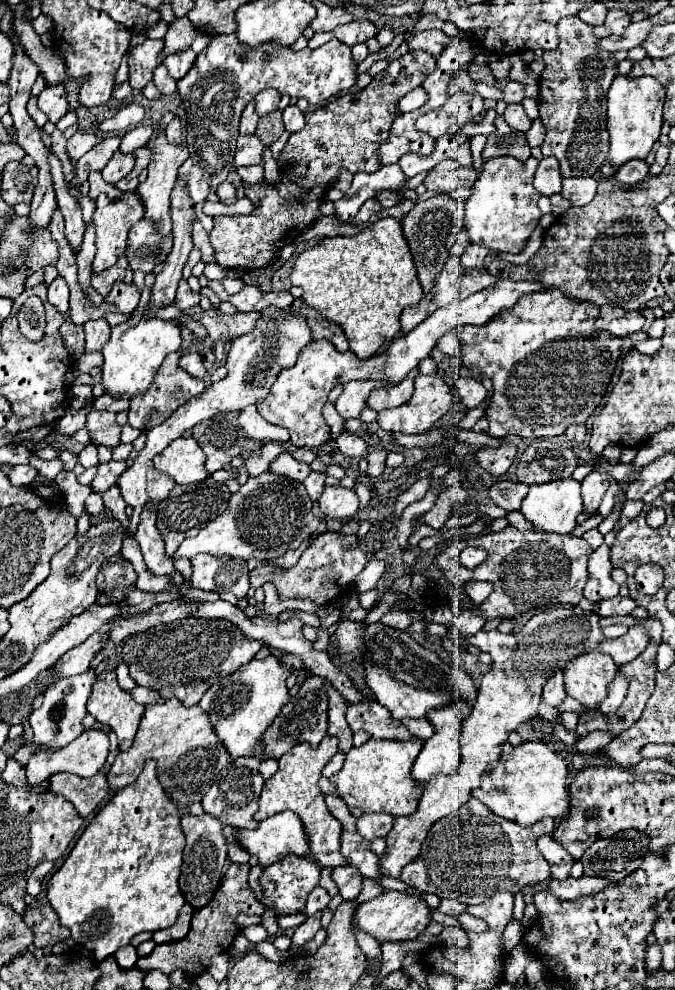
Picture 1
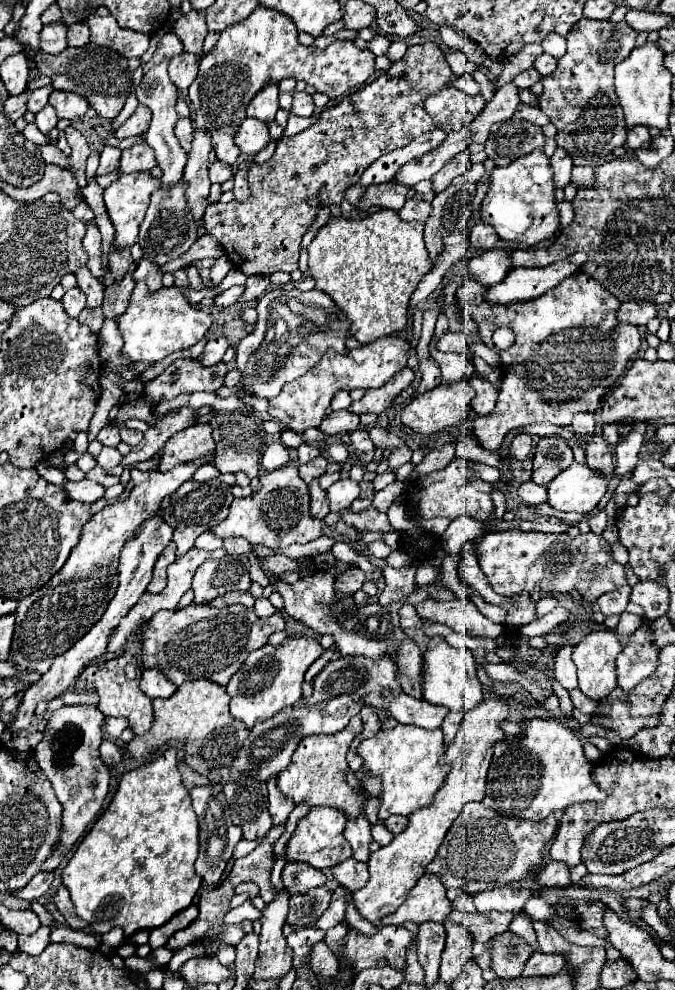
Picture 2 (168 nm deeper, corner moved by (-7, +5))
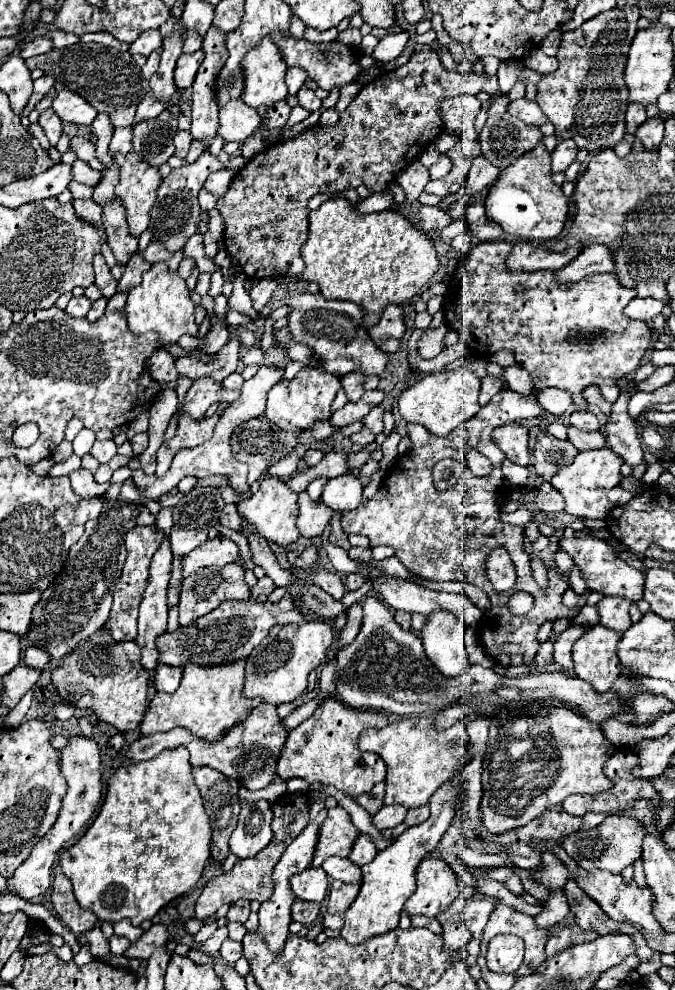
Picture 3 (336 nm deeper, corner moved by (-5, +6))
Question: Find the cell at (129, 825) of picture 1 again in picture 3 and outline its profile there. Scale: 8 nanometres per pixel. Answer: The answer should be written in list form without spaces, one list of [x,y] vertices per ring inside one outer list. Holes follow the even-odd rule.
[[[180,747],[160,753],[160,757],[120,767],[108,781],[106,799],[98,817],[90,829],[60,855],[60,865],[64,875],[72,881],[74,895],[84,909],[92,909],[100,921],[116,923],[130,919],[132,925],[138,927],[196,885],[210,857],[210,837],[210,819],[192,777],[188,749]]]

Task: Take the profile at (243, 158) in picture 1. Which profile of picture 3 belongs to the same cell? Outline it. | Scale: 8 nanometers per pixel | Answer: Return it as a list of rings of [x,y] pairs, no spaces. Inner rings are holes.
[[[232,99],[220,107],[220,127],[218,133],[224,141],[244,141],[260,127],[260,115],[250,109],[242,99]]]

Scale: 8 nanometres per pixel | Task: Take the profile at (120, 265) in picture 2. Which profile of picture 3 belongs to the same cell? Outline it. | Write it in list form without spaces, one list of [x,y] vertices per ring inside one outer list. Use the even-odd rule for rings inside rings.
[[[112,197],[112,201],[102,207],[102,223],[116,261],[120,265],[126,265],[128,259],[138,251],[138,237],[130,235],[126,223],[126,209],[118,197]]]

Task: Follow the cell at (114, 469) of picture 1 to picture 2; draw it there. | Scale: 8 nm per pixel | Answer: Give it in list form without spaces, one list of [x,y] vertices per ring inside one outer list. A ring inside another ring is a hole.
[[[102,448],[100,456],[96,460],[104,470],[112,470],[122,462],[122,454],[118,452],[118,448]]]

